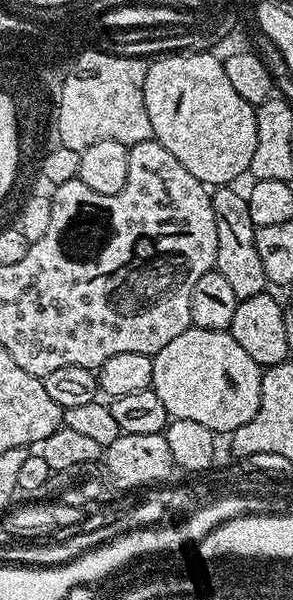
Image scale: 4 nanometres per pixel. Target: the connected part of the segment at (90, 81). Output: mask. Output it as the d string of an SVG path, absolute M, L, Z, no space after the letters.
M87 54L75 65L75 71L68 78L64 89L64 103L61 106L61 144L66 148L85 150L90 144L98 144L98 140L118 140L118 144L132 147L139 142L152 138L150 116L146 116L146 100L144 99L144 81L148 71L148 62L134 56L129 61L117 58L105 58L99 54Z

